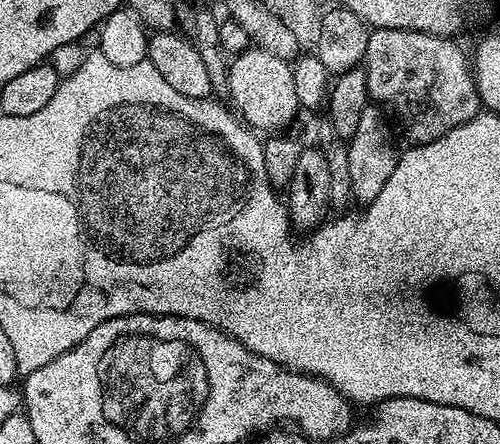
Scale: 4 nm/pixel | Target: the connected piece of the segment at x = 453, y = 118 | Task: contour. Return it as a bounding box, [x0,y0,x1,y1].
[363,28,482,146]

